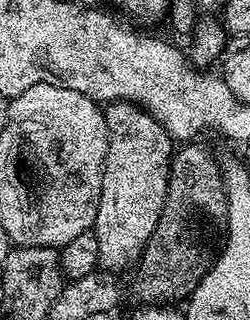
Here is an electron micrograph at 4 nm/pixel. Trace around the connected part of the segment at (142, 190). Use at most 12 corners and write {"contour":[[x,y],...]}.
{"contour":[[137,103],[105,104],[92,230],[99,268],[139,262],[176,143]]}

